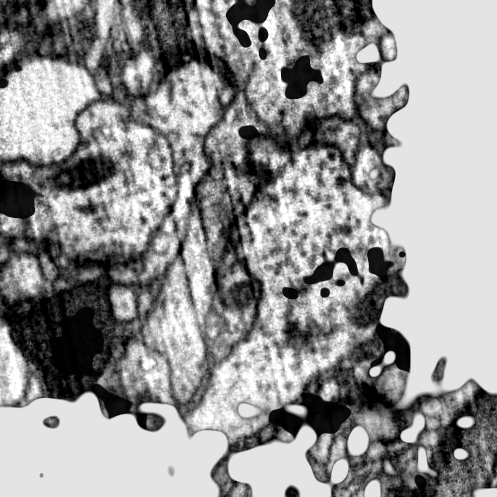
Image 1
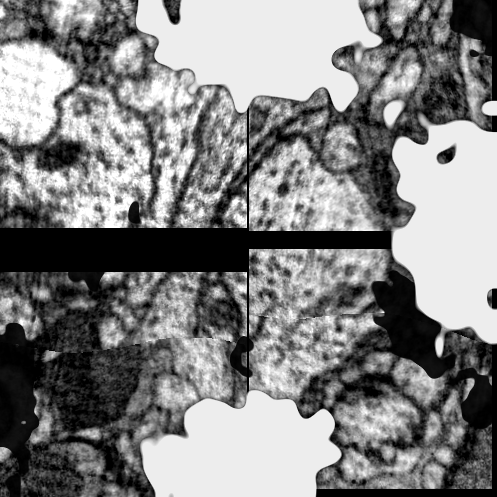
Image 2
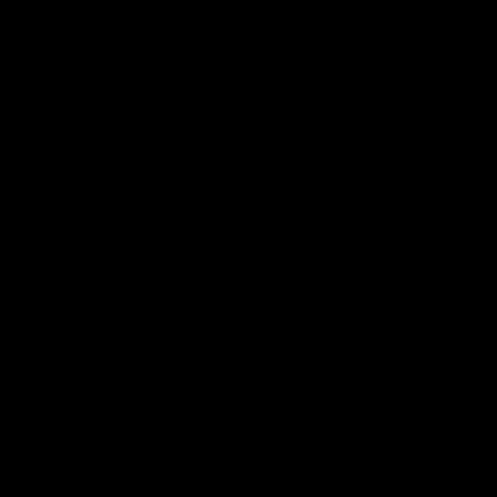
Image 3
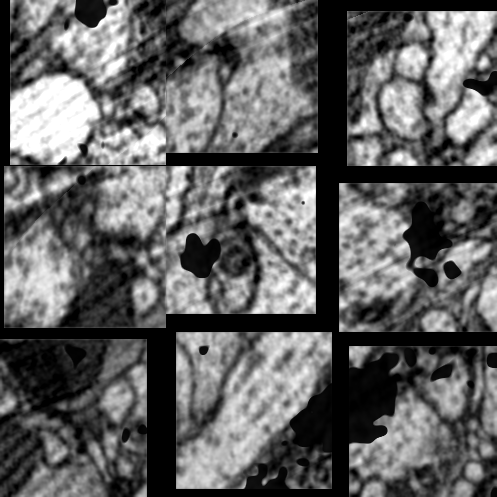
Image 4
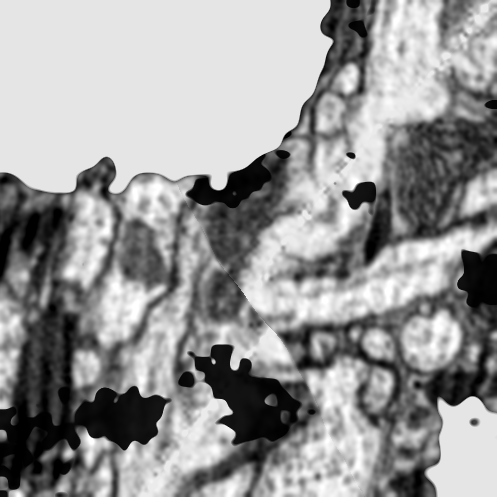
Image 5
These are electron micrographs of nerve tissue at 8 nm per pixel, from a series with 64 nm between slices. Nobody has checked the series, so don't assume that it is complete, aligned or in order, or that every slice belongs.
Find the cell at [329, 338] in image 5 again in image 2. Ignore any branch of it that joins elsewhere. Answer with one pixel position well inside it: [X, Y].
[378, 363]

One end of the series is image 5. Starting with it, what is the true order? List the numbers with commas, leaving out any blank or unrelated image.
5, 4, 2, 1

